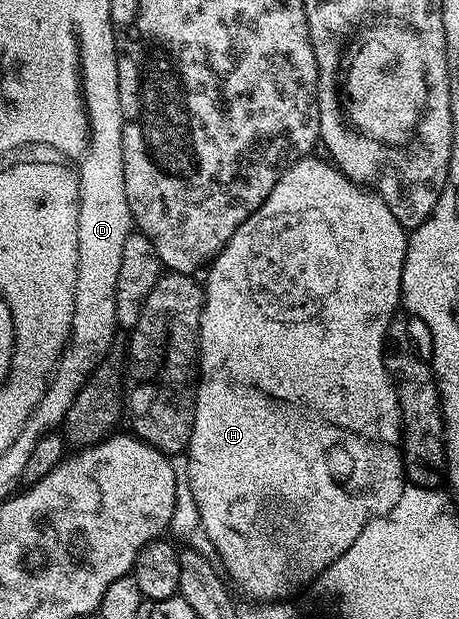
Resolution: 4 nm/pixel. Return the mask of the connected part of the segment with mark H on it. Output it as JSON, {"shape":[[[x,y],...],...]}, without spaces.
{"shape":[[[314,158],[296,161],[283,173],[264,205],[232,233],[226,248],[209,264],[204,278],[202,324],[198,334],[200,378],[194,400],[194,432],[190,434],[188,448],[190,488],[198,509],[200,531],[210,538],[215,553],[222,558],[220,567],[225,578],[254,599],[250,601],[258,603],[286,601],[309,588],[324,569],[360,537],[360,529],[364,529],[368,521],[384,517],[384,513],[400,501],[402,488],[408,483],[402,464],[402,414],[398,394],[382,360],[391,334],[390,322],[400,311],[408,231],[392,217],[392,209],[384,205],[377,193],[361,183],[353,183],[333,162]]]}

